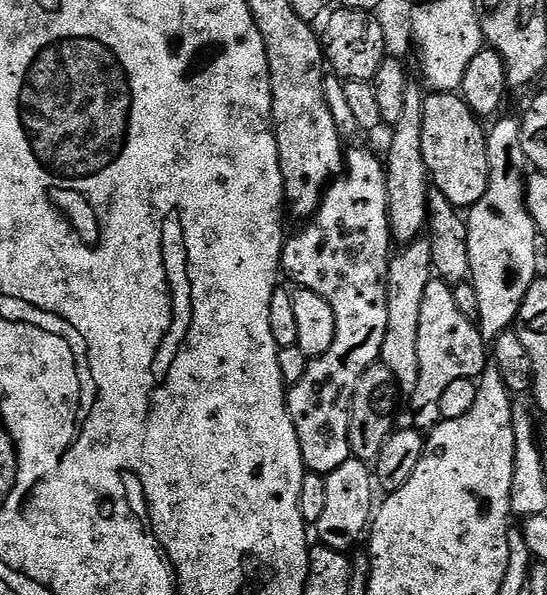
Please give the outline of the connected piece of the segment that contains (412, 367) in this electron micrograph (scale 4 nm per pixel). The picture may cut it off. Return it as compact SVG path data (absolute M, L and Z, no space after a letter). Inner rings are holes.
M427 239L407 242L401 253L393 252L388 262L388 276L384 282L386 291L386 333L380 348L380 361L387 367L401 386L415 386L418 371L418 315L422 309L422 295L426 283L434 279L430 243Z

